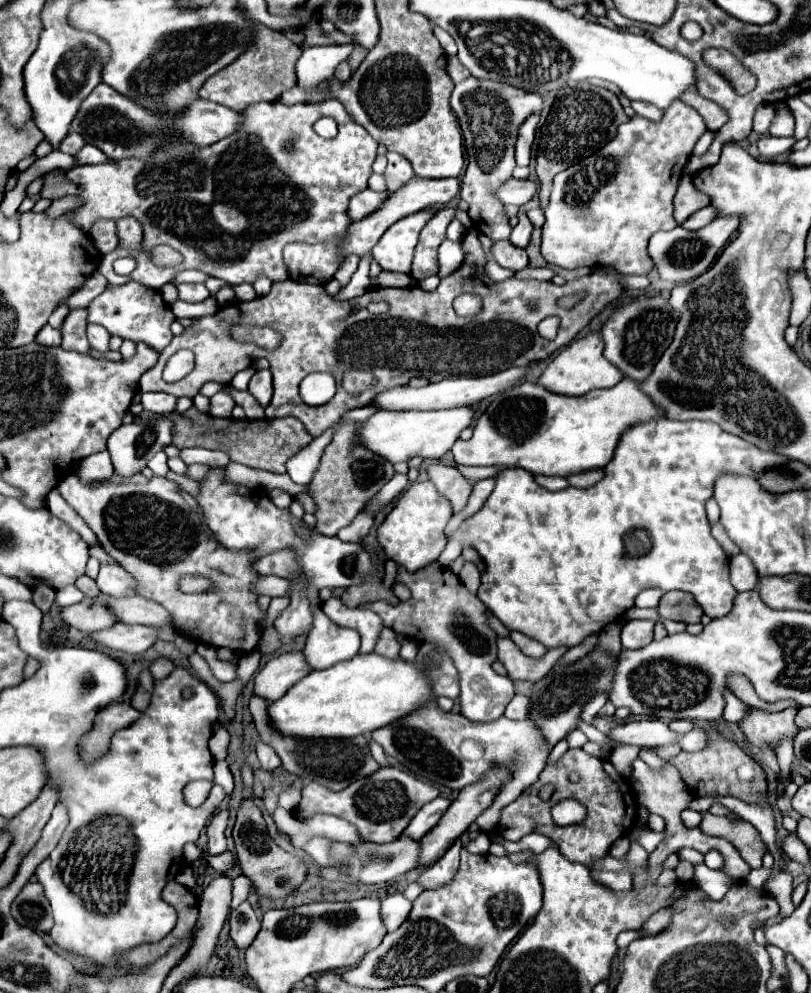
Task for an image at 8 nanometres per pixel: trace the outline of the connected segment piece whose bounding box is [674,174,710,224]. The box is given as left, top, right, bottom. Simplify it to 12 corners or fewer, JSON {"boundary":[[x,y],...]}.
{"boundary":[[682,176],[674,196],[674,220],[682,224],[690,214],[710,204],[706,194]]}

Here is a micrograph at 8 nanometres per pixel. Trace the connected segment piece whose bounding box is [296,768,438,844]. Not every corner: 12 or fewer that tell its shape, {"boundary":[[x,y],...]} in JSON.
{"boundary":[[380,768],[332,792],[310,782],[296,816],[352,822],[368,842],[396,840],[438,788]]}

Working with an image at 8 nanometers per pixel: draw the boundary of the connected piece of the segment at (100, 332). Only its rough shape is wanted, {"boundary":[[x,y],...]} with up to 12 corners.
{"boundary":[[88,324],[90,348],[108,350],[110,334],[104,326]]}

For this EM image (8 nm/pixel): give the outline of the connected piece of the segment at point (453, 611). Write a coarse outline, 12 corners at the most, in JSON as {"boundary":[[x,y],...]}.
{"boundary":[[440,562],[396,582],[410,598],[368,604],[384,626],[438,644],[472,722],[516,696],[488,610]]}

